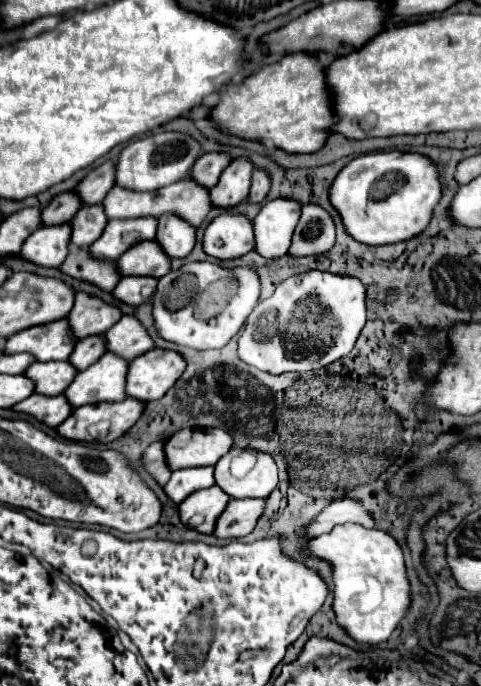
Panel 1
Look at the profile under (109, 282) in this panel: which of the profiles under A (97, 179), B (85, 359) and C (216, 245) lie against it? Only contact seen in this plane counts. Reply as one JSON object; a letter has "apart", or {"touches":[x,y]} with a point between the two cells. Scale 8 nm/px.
{"A":"apart","B":"apart","C":"apart"}

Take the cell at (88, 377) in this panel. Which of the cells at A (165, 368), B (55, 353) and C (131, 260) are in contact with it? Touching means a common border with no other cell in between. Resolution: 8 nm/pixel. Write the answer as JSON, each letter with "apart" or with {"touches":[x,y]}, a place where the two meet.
{"A":{"touches":[125,379]},"B":"apart","C":"apart"}

